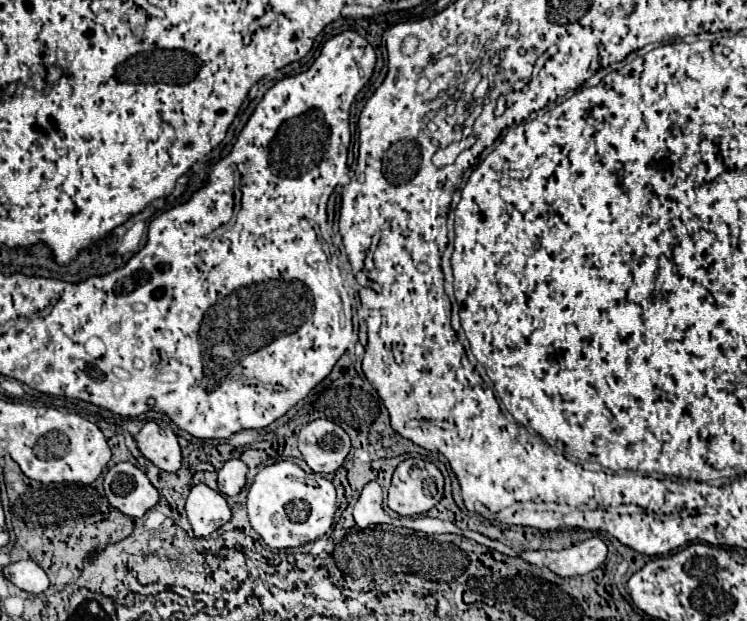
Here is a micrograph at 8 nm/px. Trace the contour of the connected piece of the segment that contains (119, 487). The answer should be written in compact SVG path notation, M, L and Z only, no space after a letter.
M118 463L104 475L104 491L112 507L130 517L144 517L158 503L158 489L132 463Z

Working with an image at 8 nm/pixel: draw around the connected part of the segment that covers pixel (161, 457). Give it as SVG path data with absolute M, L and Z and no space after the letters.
M148 421L136 437L140 453L150 459L162 471L178 471L182 465L180 445L170 429L162 429L158 423Z

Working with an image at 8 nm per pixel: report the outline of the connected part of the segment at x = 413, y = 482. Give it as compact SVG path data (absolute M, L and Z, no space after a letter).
M406 459L394 469L388 507L398 515L418 515L432 509L442 495L444 477L438 467L422 459Z

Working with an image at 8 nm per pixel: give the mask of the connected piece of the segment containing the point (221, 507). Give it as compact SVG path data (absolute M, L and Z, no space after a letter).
M204 483L190 489L185 510L196 537L208 537L230 521L230 507L226 499Z

